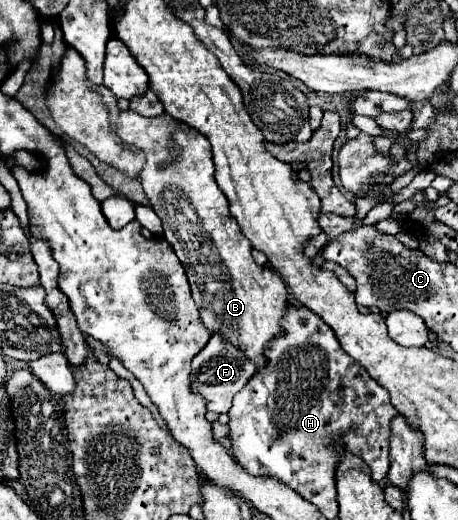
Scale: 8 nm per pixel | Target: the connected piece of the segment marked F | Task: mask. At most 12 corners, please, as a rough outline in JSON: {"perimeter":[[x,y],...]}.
{"perimeter":[[221,334],[193,358],[193,392],[225,414],[255,374]]}

